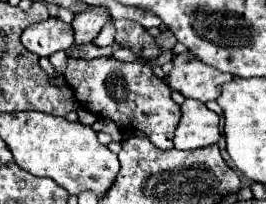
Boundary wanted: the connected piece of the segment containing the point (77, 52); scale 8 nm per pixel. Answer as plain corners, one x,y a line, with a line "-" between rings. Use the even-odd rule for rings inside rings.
117,42
106,47
98,47
94,46
94,44
80,44
80,46
76,46
76,48
70,52
70,56
74,56
74,58
112,57
113,53
120,48
122,48
122,46

